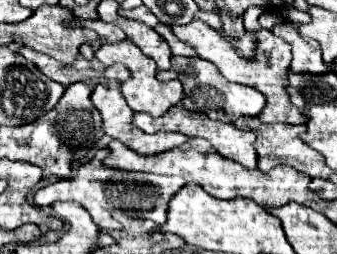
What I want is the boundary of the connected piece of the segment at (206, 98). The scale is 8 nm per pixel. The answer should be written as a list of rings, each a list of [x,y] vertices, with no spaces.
[[[187,56],[181,58],[187,60],[185,66],[177,66],[173,70],[165,70],[165,80],[179,80],[183,84],[183,92],[185,98],[181,100],[181,104],[191,110],[191,112],[203,112],[213,120],[221,120],[221,122],[235,122],[239,116],[257,116],[263,106],[265,106],[265,96],[261,92],[257,92],[255,88],[249,86],[241,86],[241,84],[231,84],[227,82],[219,70],[215,68],[215,64],[211,64],[209,60],[201,60],[197,56]]]

